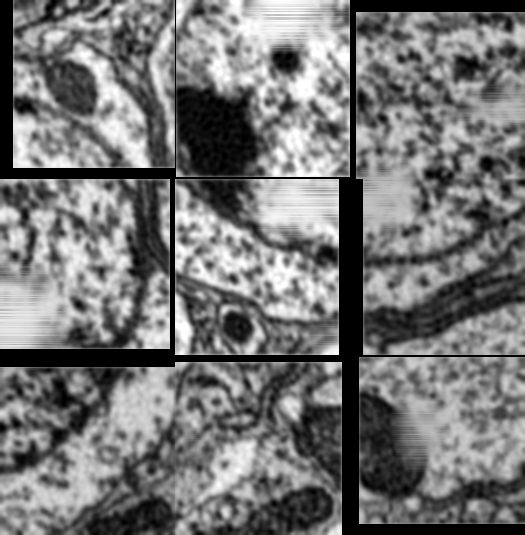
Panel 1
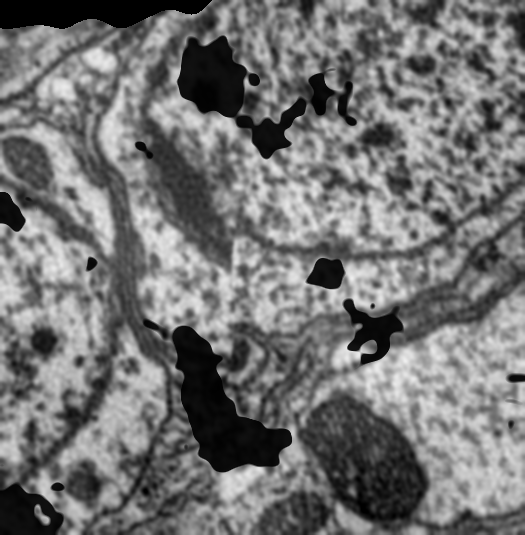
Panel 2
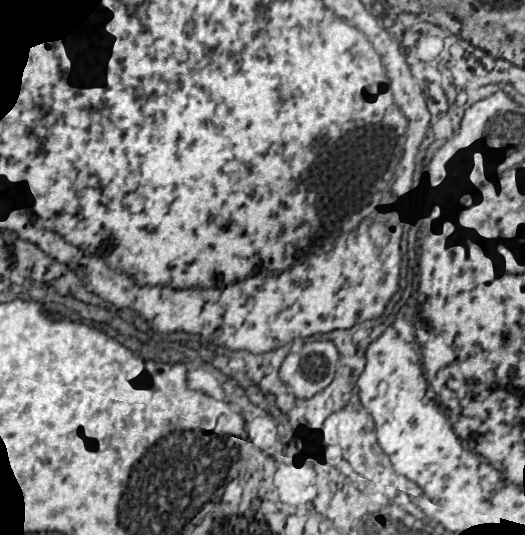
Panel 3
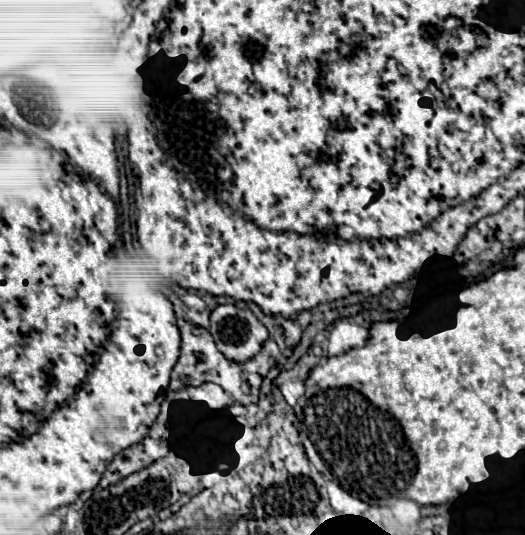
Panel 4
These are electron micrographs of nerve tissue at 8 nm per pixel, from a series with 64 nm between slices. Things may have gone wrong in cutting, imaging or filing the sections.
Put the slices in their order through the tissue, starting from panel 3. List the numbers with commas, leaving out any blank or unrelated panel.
3, 1, 4, 2

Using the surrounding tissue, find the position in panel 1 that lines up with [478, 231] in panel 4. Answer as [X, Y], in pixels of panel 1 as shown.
[517, 253]

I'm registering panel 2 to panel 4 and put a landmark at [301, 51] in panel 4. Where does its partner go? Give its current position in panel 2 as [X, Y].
[295, 71]

